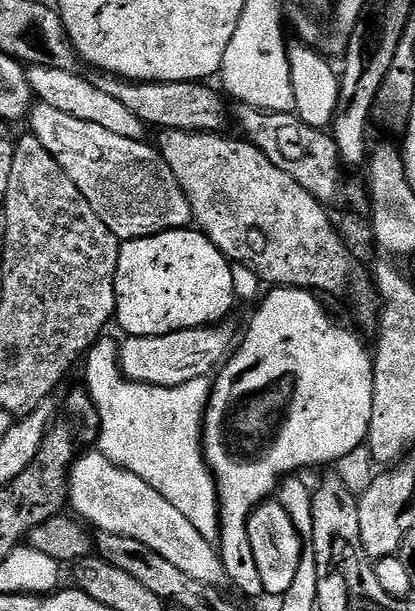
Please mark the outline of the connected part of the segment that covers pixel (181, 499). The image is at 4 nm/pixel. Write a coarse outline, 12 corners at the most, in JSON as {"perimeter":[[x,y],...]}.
{"perimeter":[[119,346],[85,358],[97,448],[204,539],[222,528],[203,448],[210,377],[129,381]]}

